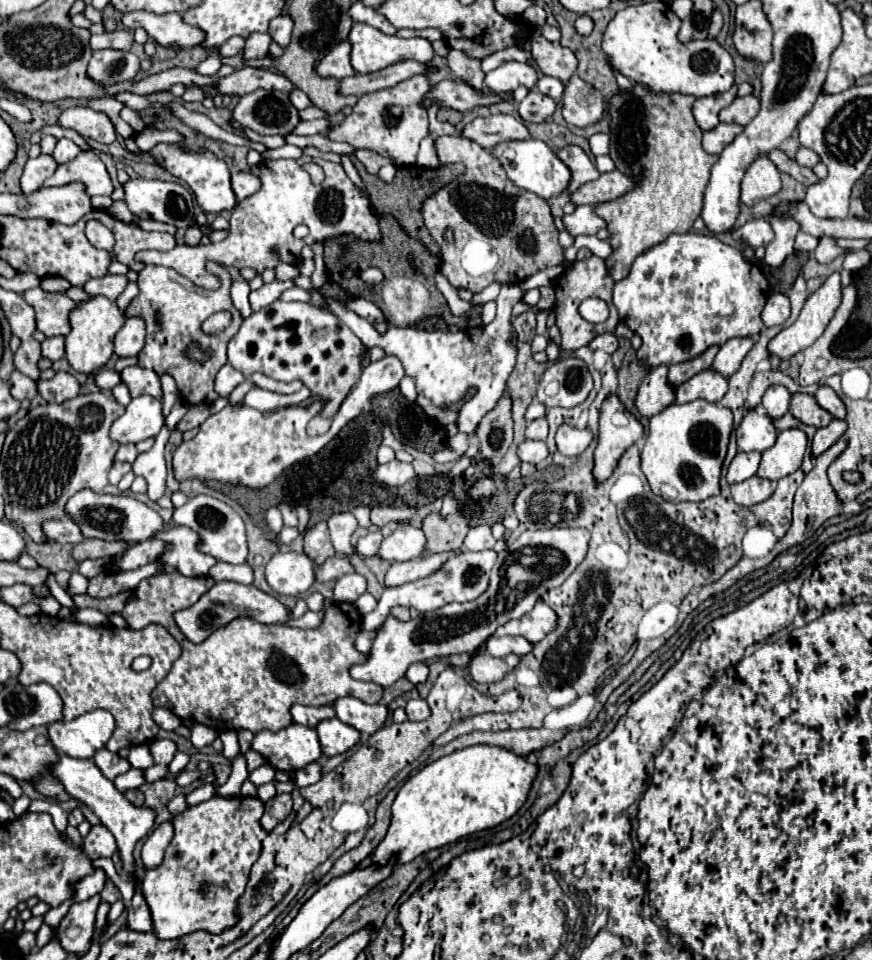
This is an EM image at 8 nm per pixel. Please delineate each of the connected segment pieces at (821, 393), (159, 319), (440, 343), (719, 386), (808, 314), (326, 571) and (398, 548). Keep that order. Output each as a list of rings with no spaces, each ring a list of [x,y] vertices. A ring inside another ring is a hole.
[[[820,387],[814,397],[816,397],[818,405],[820,405],[822,409],[826,409],[834,419],[844,419],[844,417],[846,417],[844,403],[840,401],[840,397],[838,397],[830,387]]]
[[[206,263],[206,271],[220,277],[218,289],[214,289],[214,291],[202,289],[170,267],[146,265],[138,273],[140,295],[134,297],[124,311],[126,317],[140,317],[146,323],[146,345],[138,353],[138,365],[140,365],[140,361],[150,361],[152,369],[158,375],[164,375],[164,373],[170,375],[176,381],[180,399],[190,405],[198,405],[198,403],[210,405],[218,399],[218,393],[214,391],[214,377],[220,371],[220,367],[226,363],[226,345],[236,335],[236,331],[242,323],[242,317],[230,299],[232,281],[230,281],[228,271],[218,263]],[[218,311],[230,311],[232,323],[220,335],[202,333],[200,331],[202,321]],[[192,343],[200,343],[200,351],[208,353],[210,357],[206,361],[194,361],[186,353]]]
[[[504,285],[502,289],[512,289],[512,295],[500,293],[498,297],[498,315],[490,325],[468,327],[458,333],[450,331],[422,331],[416,327],[388,327],[386,333],[378,333],[372,323],[358,317],[356,313],[344,309],[340,301],[328,299],[330,311],[348,325],[354,335],[370,349],[382,347],[386,353],[396,355],[406,375],[416,381],[418,395],[424,395],[432,401],[432,405],[446,409],[450,403],[458,403],[464,399],[468,389],[476,389],[474,397],[464,402],[458,413],[458,429],[464,433],[474,433],[480,419],[496,407],[498,399],[506,393],[508,377],[516,365],[516,345],[518,337],[512,327],[512,305],[520,301],[520,287],[518,285]]]
[[[714,369],[700,371],[692,379],[684,381],[674,389],[676,403],[690,403],[694,399],[704,401],[720,401],[728,391],[728,379]]]
[[[832,273],[832,275],[824,281],[824,285],[822,285],[818,291],[814,291],[814,293],[806,299],[806,305],[804,305],[800,317],[798,317],[790,327],[782,329],[782,331],[768,343],[770,355],[774,355],[774,357],[778,357],[778,359],[790,359],[790,357],[796,355],[798,351],[804,351],[806,347],[810,347],[810,345],[824,333],[826,325],[830,323],[834,311],[836,311],[838,305],[840,305],[840,299],[842,299],[840,273]]]
[[[334,555],[332,559],[326,559],[326,563],[322,563],[320,567],[316,567],[316,581],[336,581],[338,577],[346,575],[346,573],[352,573],[354,567],[350,565],[348,557],[342,557],[342,555]]]
[[[412,525],[398,527],[390,537],[380,545],[380,557],[386,561],[410,561],[424,553],[426,537],[424,531]]]

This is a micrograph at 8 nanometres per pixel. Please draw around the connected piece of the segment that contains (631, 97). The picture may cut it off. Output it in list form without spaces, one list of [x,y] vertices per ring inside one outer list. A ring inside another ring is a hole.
[[[634,85],[630,93],[620,91],[612,97],[608,105],[610,113],[610,157],[620,171],[626,175],[642,173],[642,181],[612,203],[600,203],[594,207],[596,215],[606,221],[606,229],[610,233],[608,243],[612,245],[612,255],[606,259],[608,273],[614,281],[620,281],[628,275],[634,259],[642,255],[648,247],[662,243],[670,233],[688,233],[692,223],[702,213],[704,189],[710,179],[710,169],[716,163],[716,155],[708,155],[702,149],[702,129],[696,125],[692,117],[692,103],[696,97],[680,95],[680,93],[652,93],[642,85]]]

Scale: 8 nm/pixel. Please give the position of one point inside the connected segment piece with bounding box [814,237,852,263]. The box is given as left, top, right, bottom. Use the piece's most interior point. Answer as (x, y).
(827, 250)

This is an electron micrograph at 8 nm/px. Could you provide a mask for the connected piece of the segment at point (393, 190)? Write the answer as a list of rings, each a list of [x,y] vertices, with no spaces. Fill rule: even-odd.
[[[354,155],[350,159],[356,165],[362,181],[364,181],[368,193],[370,193],[370,201],[372,201],[376,213],[378,215],[394,215],[398,219],[398,223],[404,227],[404,231],[412,239],[420,241],[432,255],[438,255],[440,247],[430,237],[430,233],[428,233],[428,229],[424,227],[424,221],[422,221],[422,203],[424,203],[424,199],[428,199],[428,195],[434,195],[440,187],[444,187],[444,183],[450,183],[454,177],[462,175],[464,173],[464,165],[462,163],[458,163],[458,165],[444,165],[444,167],[438,167],[438,169],[426,169],[426,167],[418,167],[418,165],[400,167],[396,177],[394,177],[394,181],[392,183],[384,183],[384,181],[380,181],[378,175],[370,175],[364,169],[364,165]]]

